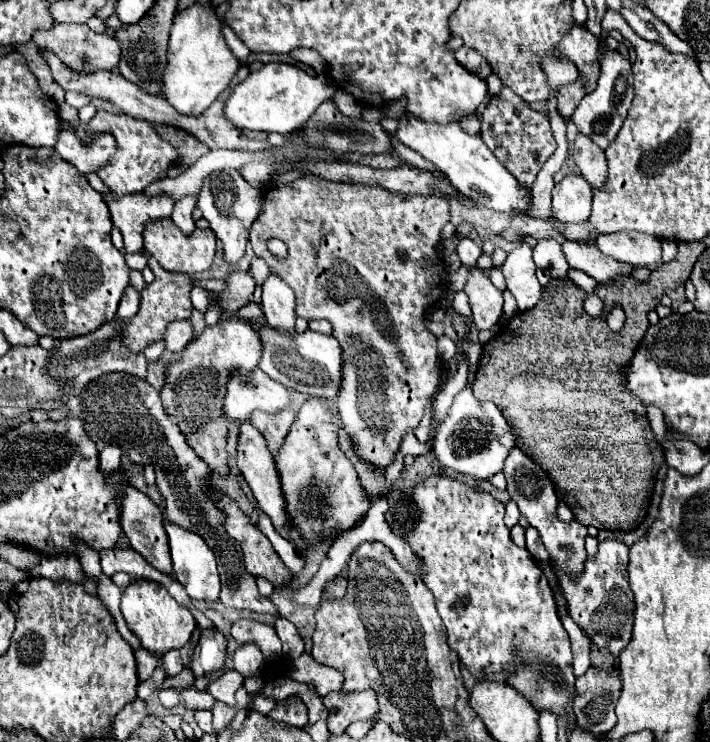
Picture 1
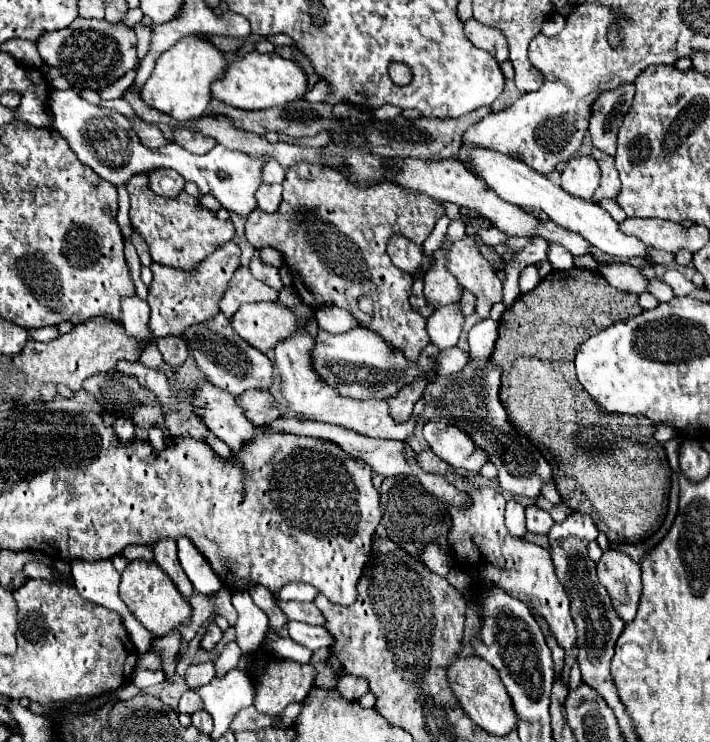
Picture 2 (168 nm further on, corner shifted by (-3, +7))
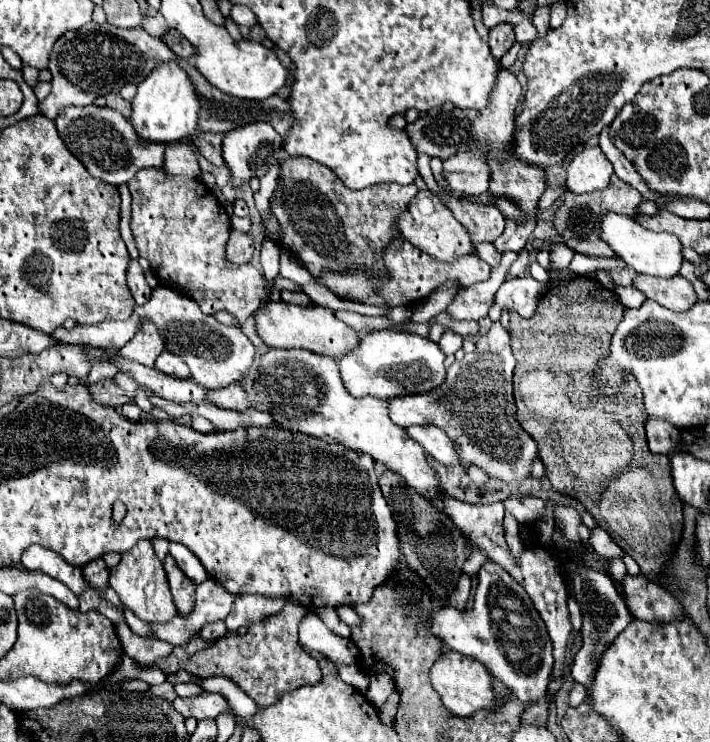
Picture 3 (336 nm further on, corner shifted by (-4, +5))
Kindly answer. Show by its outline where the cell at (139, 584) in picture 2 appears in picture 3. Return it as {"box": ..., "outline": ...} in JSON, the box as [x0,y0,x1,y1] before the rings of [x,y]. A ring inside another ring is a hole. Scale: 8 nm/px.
{"box":[110,541,178,623],"outline":[[[140,541],[140,543],[136,543],[136,547],[132,547],[130,551],[126,551],[122,555],[122,561],[114,569],[110,569],[110,587],[118,593],[120,601],[128,609],[132,609],[136,613],[136,617],[140,617],[142,621],[168,623],[168,619],[178,615],[164,567],[156,559],[150,541]]]}

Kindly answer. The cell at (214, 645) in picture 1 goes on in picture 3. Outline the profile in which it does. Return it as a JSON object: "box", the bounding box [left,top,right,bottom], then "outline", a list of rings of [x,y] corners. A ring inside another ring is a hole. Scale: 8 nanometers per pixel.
{"box":[200,621,226,641],"outline":[[[224,621],[208,623],[208,625],[204,625],[204,629],[200,631],[200,637],[202,637],[204,641],[216,641],[216,639],[220,639],[220,637],[224,637],[224,635],[226,635],[226,625],[224,625]]]}

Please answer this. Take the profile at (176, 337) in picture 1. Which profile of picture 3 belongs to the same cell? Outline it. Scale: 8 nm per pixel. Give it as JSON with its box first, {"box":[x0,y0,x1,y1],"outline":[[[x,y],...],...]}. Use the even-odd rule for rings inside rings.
{"box":[156,351,190,379],"outline":[[[162,351],[160,357],[156,359],[156,369],[168,373],[168,375],[174,375],[174,377],[180,377],[180,379],[186,379],[190,377],[190,371],[188,371],[188,365],[184,363],[182,357],[170,353],[170,351]]]}

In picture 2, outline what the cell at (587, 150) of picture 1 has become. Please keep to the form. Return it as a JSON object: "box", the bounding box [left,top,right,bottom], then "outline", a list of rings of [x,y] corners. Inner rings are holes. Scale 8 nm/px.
{"box":[591,149,621,201],"outline":[[[593,149],[591,155],[595,157],[595,161],[601,167],[601,185],[595,191],[593,199],[595,201],[615,199],[619,195],[619,189],[621,189],[621,185],[619,185],[619,173],[615,169],[615,159],[609,157],[609,155],[605,155],[605,153],[601,153],[599,149]]]}

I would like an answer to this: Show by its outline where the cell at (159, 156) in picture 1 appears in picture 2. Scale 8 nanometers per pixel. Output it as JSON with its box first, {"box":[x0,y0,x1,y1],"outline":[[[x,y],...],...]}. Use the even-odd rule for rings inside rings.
{"box":[131,119,169,149],"outline":[[[131,119],[131,125],[137,131],[141,143],[147,145],[149,149],[159,149],[159,147],[163,147],[163,145],[169,143],[155,125],[149,125],[149,123],[141,121],[141,119]]]}

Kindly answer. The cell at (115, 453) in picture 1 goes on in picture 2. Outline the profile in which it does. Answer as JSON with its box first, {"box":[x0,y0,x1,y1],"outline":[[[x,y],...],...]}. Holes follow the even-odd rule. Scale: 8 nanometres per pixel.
{"box":[113,417,135,443],"outline":[[[119,417],[113,427],[123,443],[127,443],[135,435],[135,425],[131,425],[131,419],[127,419],[127,417]]]}

